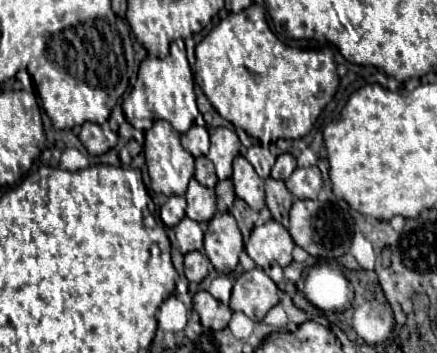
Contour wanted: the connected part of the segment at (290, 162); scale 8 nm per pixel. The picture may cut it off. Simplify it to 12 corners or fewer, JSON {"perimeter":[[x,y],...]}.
{"perimeter":[[280,154],[272,166],[272,178],[288,180],[296,168],[292,154]]}

